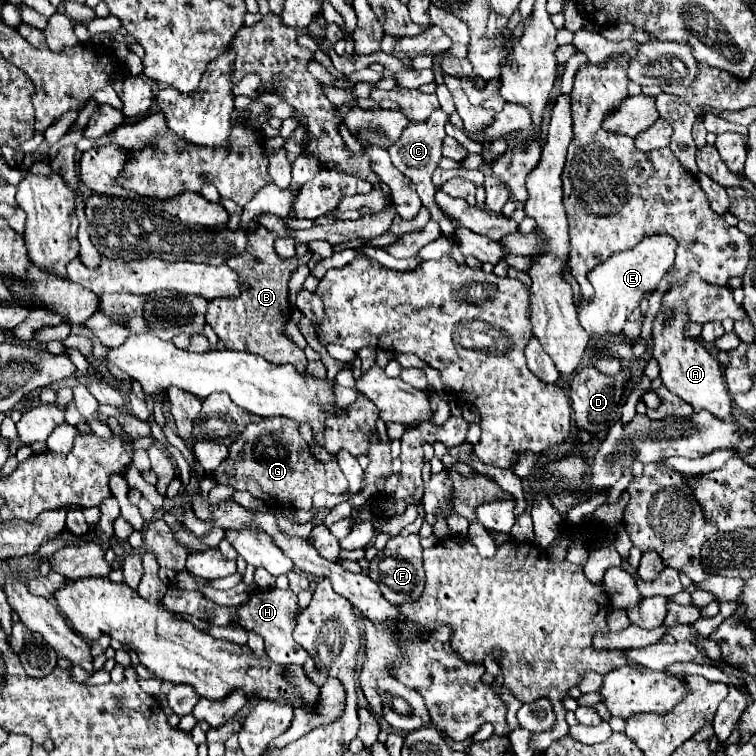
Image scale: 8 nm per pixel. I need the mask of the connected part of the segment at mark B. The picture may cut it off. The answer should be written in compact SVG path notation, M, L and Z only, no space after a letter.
M259 226L255 232L249 234L249 242L243 254L233 256L227 260L231 268L245 274L241 296L233 300L211 300L208 303L205 316L206 323L211 324L219 340L225 342L231 350L247 350L253 354L263 356L273 364L293 364L297 370L305 370L307 358L303 350L285 336L285 324L291 316L291 302L287 294L287 280L289 274L299 266L297 258L283 258L277 256L273 244L277 240L277 232Z

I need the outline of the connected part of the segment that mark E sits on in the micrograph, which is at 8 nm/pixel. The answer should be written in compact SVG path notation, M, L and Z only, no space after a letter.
M667 234L647 236L635 248L631 248L627 252L619 252L619 254L611 256L607 262L599 264L595 270L591 270L589 282L595 288L595 296L589 302L581 300L579 310L577 310L583 330L593 338L619 336L629 314L641 304L641 300L649 292L653 292L657 288L659 280L673 268L675 248L677 248L675 240Z

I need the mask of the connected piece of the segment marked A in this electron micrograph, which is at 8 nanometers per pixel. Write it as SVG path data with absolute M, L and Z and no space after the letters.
M663 308L653 320L653 338L651 338L651 352L661 366L663 384L683 400L687 400L695 412L709 410L713 416L723 420L735 420L731 408L731 396L725 390L725 378L721 364L707 352L707 348L697 338L685 336L685 328L689 326L687 314L683 308L679 312L665 314Z

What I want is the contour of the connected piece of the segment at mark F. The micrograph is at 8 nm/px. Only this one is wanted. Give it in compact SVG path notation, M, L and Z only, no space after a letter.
M411 534L407 538L395 536L389 538L387 546L377 552L377 556L369 562L369 576L373 582L379 584L383 596L399 606L405 602L415 602L425 586L425 572L423 572L423 548L419 544L419 536Z

